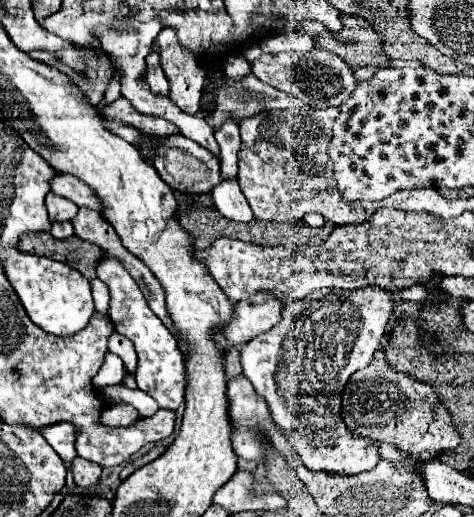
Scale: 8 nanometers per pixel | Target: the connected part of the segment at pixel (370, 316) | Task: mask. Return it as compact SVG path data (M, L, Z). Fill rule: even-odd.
M416 284L400 292L386 292L382 288L316 290L306 298L296 300L294 304L284 308L282 320L272 330L256 336L256 340L248 342L242 348L240 364L244 375L252 382L254 390L266 400L274 424L288 434L290 446L298 452L298 458L310 470L324 470L332 474L360 474L372 470L380 462L376 442L372 442L370 438L354 436L346 428L340 416L340 394L348 378L356 370L366 368L372 362L374 352L380 348L382 336L386 334L386 324L392 316L392 304L396 300L414 300L424 304L428 300L426 288L422 284Z

